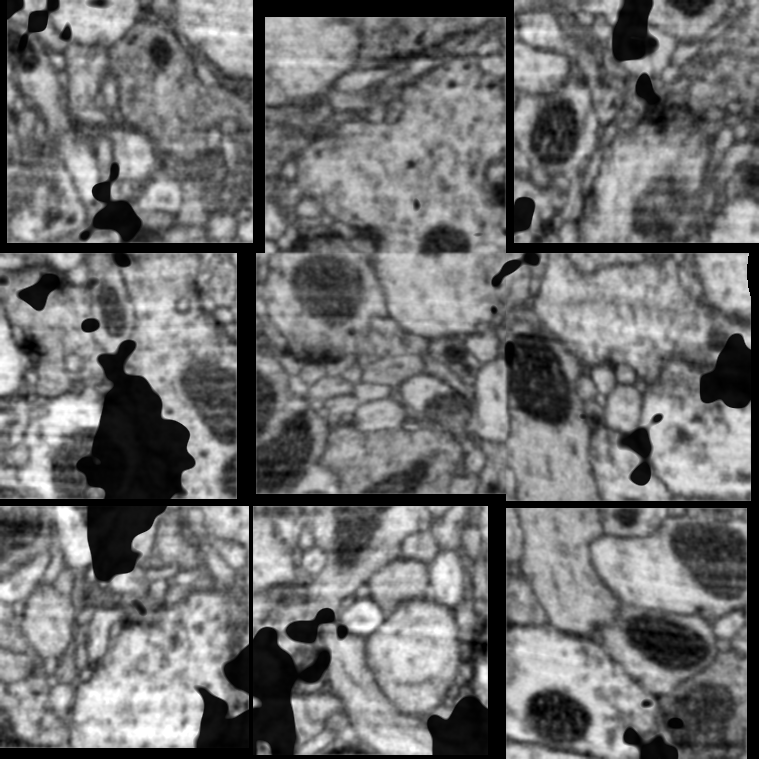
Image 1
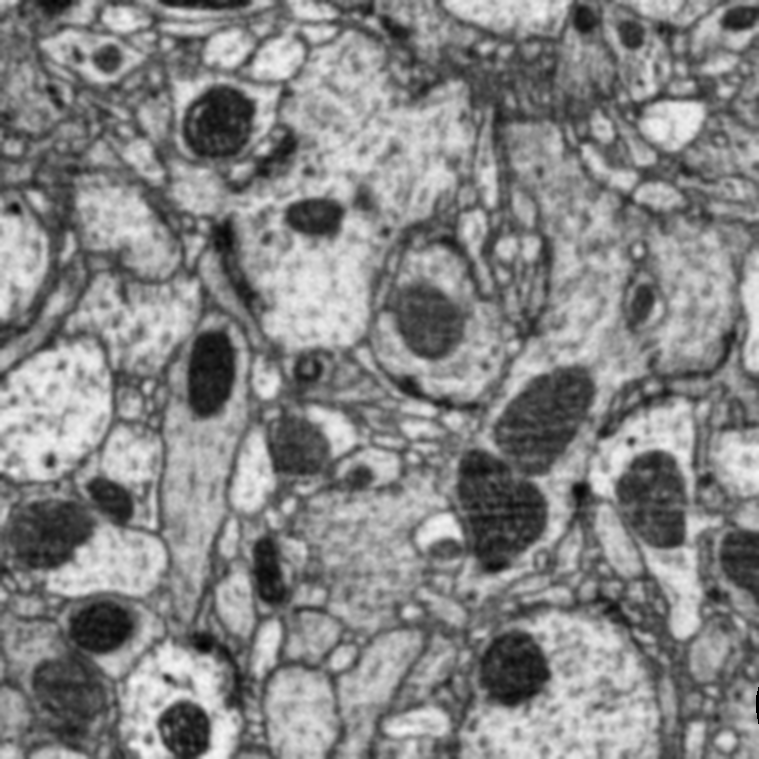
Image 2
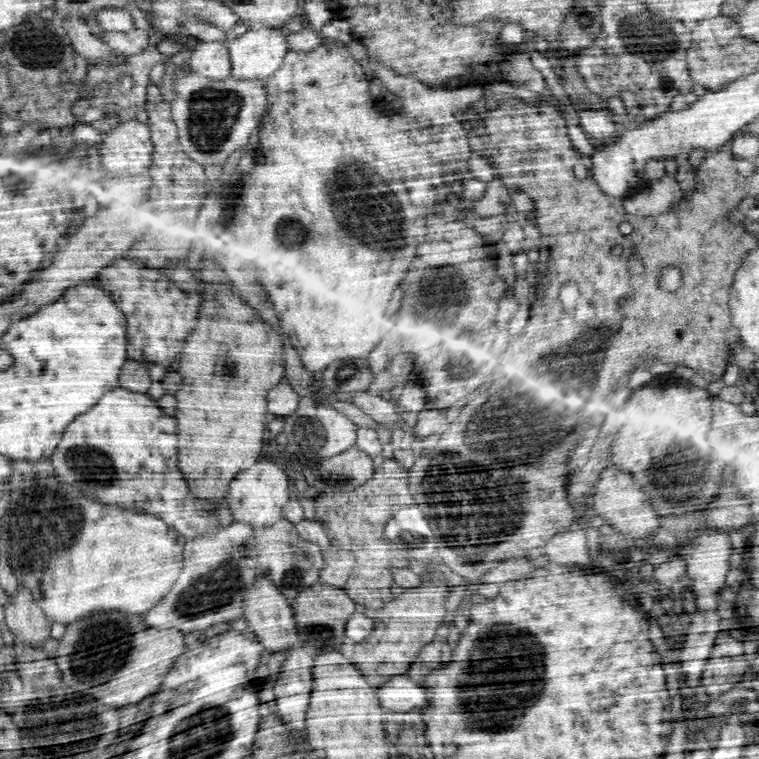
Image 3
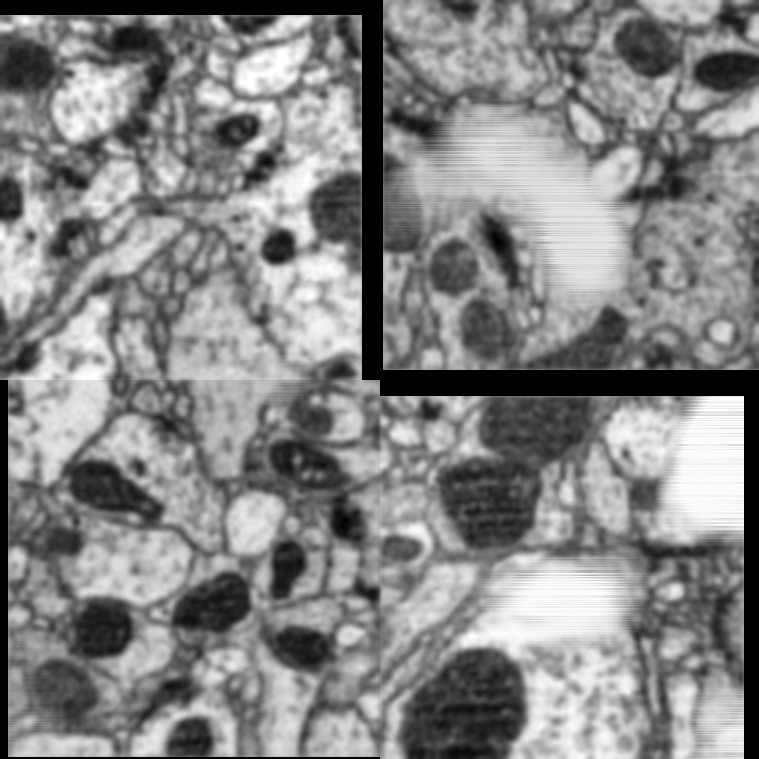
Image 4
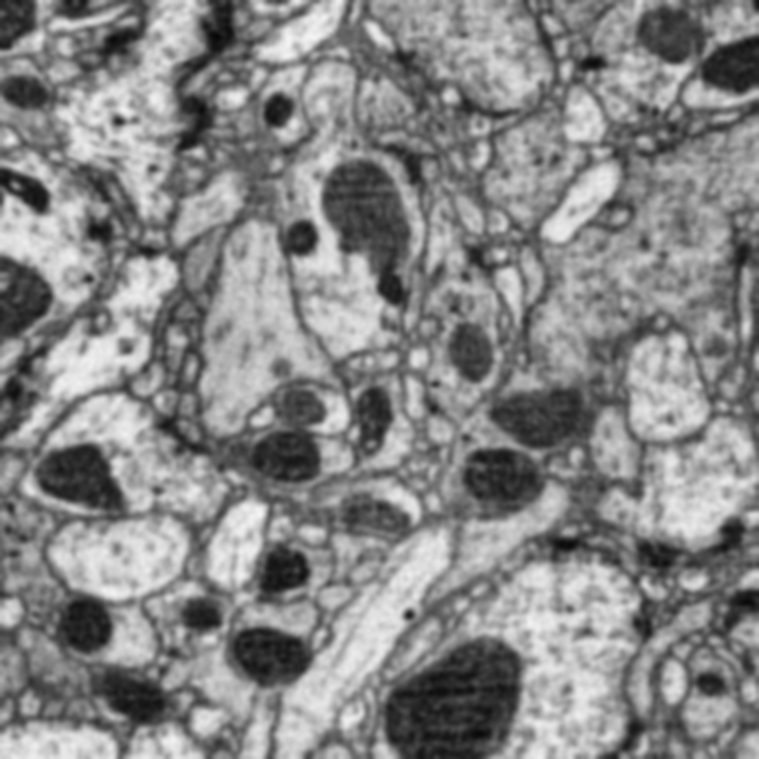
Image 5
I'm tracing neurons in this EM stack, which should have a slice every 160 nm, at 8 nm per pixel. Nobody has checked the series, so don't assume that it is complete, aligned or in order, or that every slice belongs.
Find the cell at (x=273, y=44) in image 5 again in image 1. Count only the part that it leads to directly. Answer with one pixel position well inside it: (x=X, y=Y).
(x=533, y=71)

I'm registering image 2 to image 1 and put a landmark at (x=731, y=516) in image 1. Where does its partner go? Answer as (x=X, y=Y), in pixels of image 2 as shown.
(x=26, y=489)

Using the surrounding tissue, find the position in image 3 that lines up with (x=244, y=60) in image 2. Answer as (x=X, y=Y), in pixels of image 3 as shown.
(x=221, y=65)

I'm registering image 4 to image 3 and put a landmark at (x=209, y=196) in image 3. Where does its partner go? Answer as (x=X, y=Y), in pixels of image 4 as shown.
(x=204, y=220)

